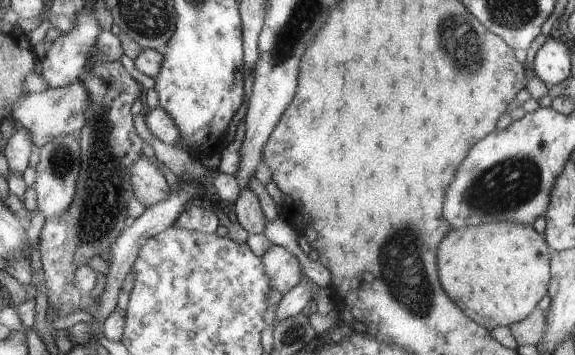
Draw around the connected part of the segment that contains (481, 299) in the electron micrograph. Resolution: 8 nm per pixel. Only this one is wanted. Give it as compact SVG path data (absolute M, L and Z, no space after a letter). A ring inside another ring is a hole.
M500 221L454 229L440 243L439 277L446 292L472 320L492 330L528 318L551 287L552 248L534 226Z

